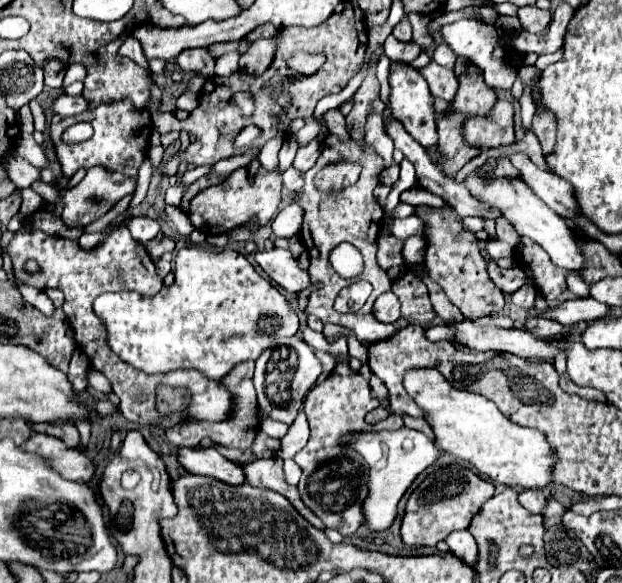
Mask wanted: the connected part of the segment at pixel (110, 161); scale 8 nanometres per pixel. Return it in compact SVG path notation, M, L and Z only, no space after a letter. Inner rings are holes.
M130 98L104 102L96 110L82 112L80 116L72 116L72 118L60 120L60 122L50 126L50 138L52 138L54 150L56 150L56 158L60 162L60 168L62 168L62 176L66 180L70 180L80 168L88 170L92 166L104 166L112 172L120 172L132 180L138 180L138 170L146 160L146 150L150 144L150 132L152 132L150 110L148 108L136 108ZM74 122L90 122L94 126L94 136L86 142L66 146L60 142L60 134L66 126L70 126Z

